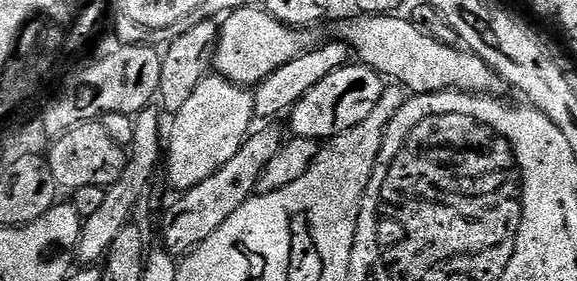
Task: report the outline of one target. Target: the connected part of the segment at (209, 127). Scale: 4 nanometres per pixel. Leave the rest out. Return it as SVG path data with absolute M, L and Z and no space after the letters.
M217 73L207 74L206 78L200 81L200 85L196 85L192 97L181 107L180 113L172 117L171 123L174 124L171 127L169 124L168 127L168 146L164 151L164 167L170 170L171 185L179 187L179 192L185 193L200 185L202 181L208 181L212 173L228 165L228 161L232 161L232 157L240 153L240 149L252 134L250 122L255 122L255 119L254 97L247 88L240 87L237 83L230 83Z

